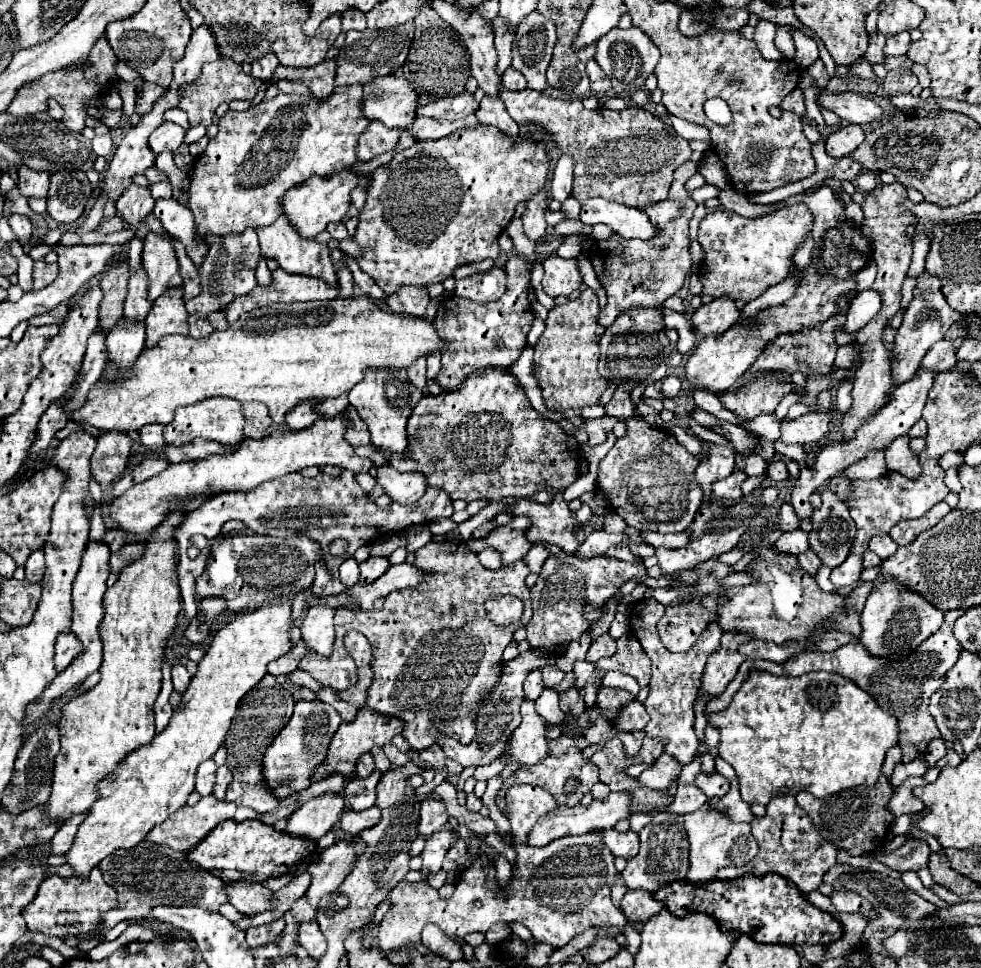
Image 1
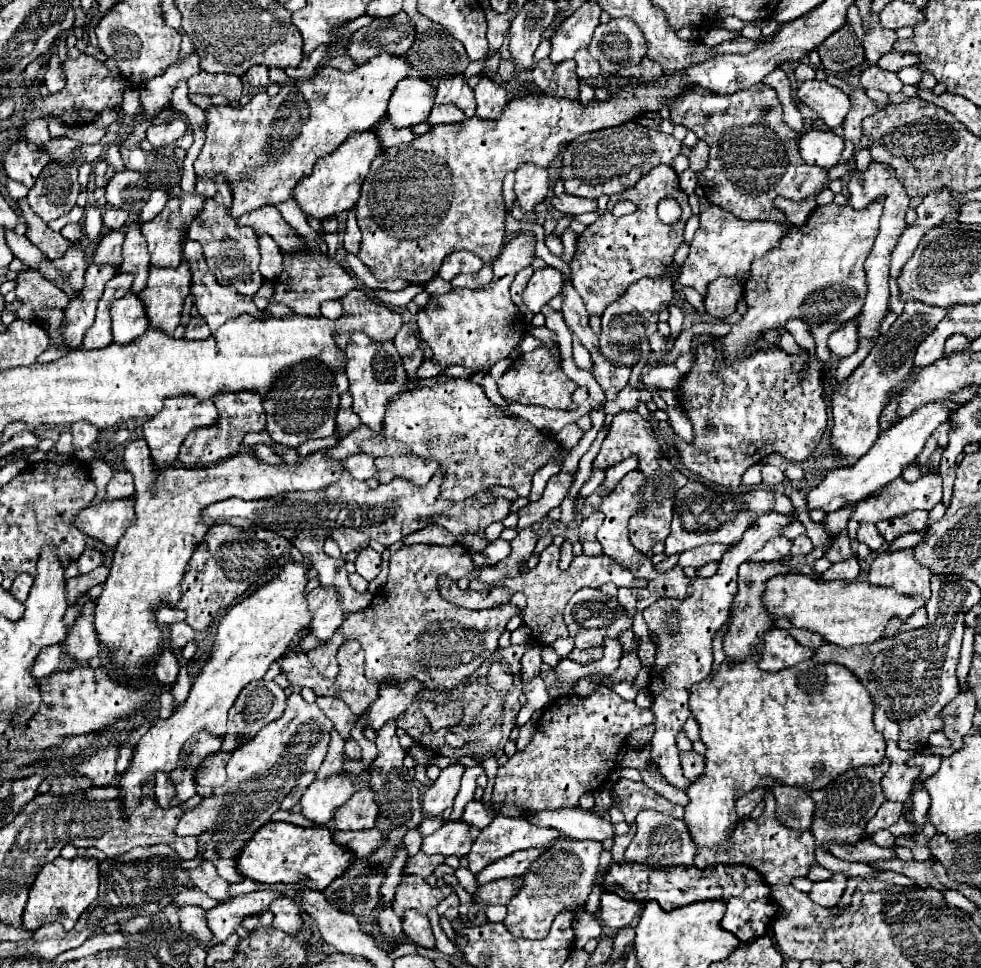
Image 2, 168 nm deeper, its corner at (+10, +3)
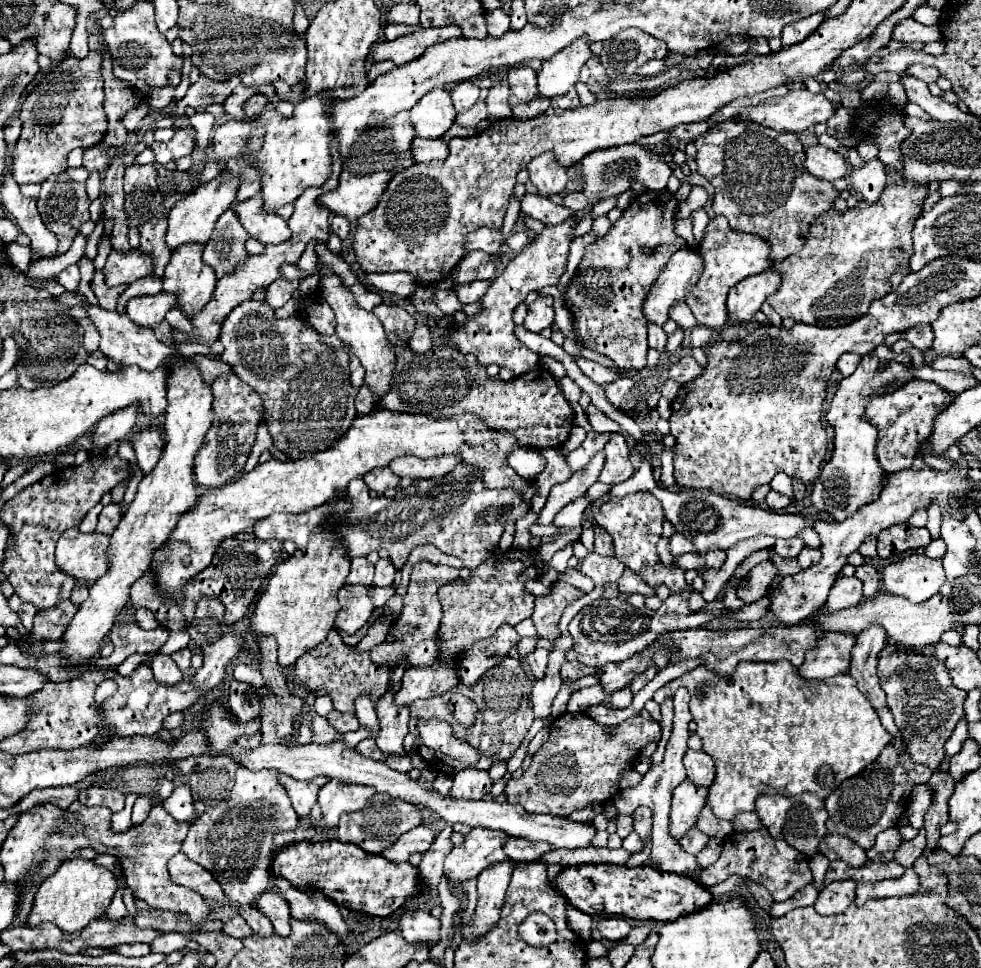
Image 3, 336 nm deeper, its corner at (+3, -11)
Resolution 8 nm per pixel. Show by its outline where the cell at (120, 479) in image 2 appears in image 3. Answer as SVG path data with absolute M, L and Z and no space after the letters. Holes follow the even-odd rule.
M110 503L110 505L106 505L106 507L102 509L102 513L100 513L100 517L98 517L98 527L96 527L96 531L110 535L110 533L118 527L120 517L122 517L122 511L124 511L124 507L122 507L120 503Z

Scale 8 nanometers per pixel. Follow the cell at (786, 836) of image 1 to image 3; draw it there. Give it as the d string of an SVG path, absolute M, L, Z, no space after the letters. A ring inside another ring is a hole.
M766 827L750 833L732 833L724 839L722 855L716 863L700 871L700 881L706 887L712 887L716 883L722 883L728 879L728 875L744 875L760 885L764 885L774 901L786 901L790 899L798 889L812 883L812 873L808 867L808 857L794 847L790 847L786 841L774 839Z

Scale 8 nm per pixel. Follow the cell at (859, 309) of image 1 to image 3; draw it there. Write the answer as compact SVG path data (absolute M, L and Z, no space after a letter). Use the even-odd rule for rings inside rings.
M844 353L844 355L838 359L838 371L840 371L844 377L848 377L848 375L852 375L852 373L856 371L856 367L860 365L860 361L862 361L860 355L856 355L856 353Z

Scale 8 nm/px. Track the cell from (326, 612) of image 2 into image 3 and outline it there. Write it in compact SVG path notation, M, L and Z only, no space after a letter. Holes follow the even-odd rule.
M344 585L338 591L340 611L336 613L334 627L348 635L356 633L372 615L374 605L366 593L366 585Z

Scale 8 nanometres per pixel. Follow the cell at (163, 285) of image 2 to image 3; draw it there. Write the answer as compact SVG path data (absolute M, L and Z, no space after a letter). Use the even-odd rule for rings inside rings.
M184 245L180 251L172 251L170 263L162 277L162 293L176 295L176 307L188 319L192 319L200 307L204 307L216 285L214 271L200 259L200 251L202 247L192 245Z

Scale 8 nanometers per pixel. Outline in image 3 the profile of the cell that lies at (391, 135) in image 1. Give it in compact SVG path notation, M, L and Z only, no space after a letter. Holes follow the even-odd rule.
M416 137L410 147L410 155L416 161L434 161L434 159L446 159L448 155L448 143L440 139L420 139Z

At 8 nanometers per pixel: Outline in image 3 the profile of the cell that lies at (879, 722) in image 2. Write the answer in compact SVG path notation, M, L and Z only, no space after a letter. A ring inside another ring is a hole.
M872 625L864 633L856 637L856 645L852 649L852 665L850 675L858 681L858 689L868 697L874 709L886 709L886 695L876 679L876 657L886 645L886 633L882 627Z

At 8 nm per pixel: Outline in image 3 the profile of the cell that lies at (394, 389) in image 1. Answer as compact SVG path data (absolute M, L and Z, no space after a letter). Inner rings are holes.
M322 275L320 287L324 287L324 301L332 307L334 315L336 315L336 335L342 339L344 347L348 349L348 353L356 355L362 363L362 367L366 369L364 375L364 385L370 389L370 393L374 395L376 403L374 409L378 409L380 399L390 391L390 381L394 377L394 369L396 369L396 355L394 355L394 345L392 341L386 337L382 323L376 319L374 313L362 311L360 307L356 307L356 301L352 299L352 293L340 283L340 279L336 279L336 275Z

